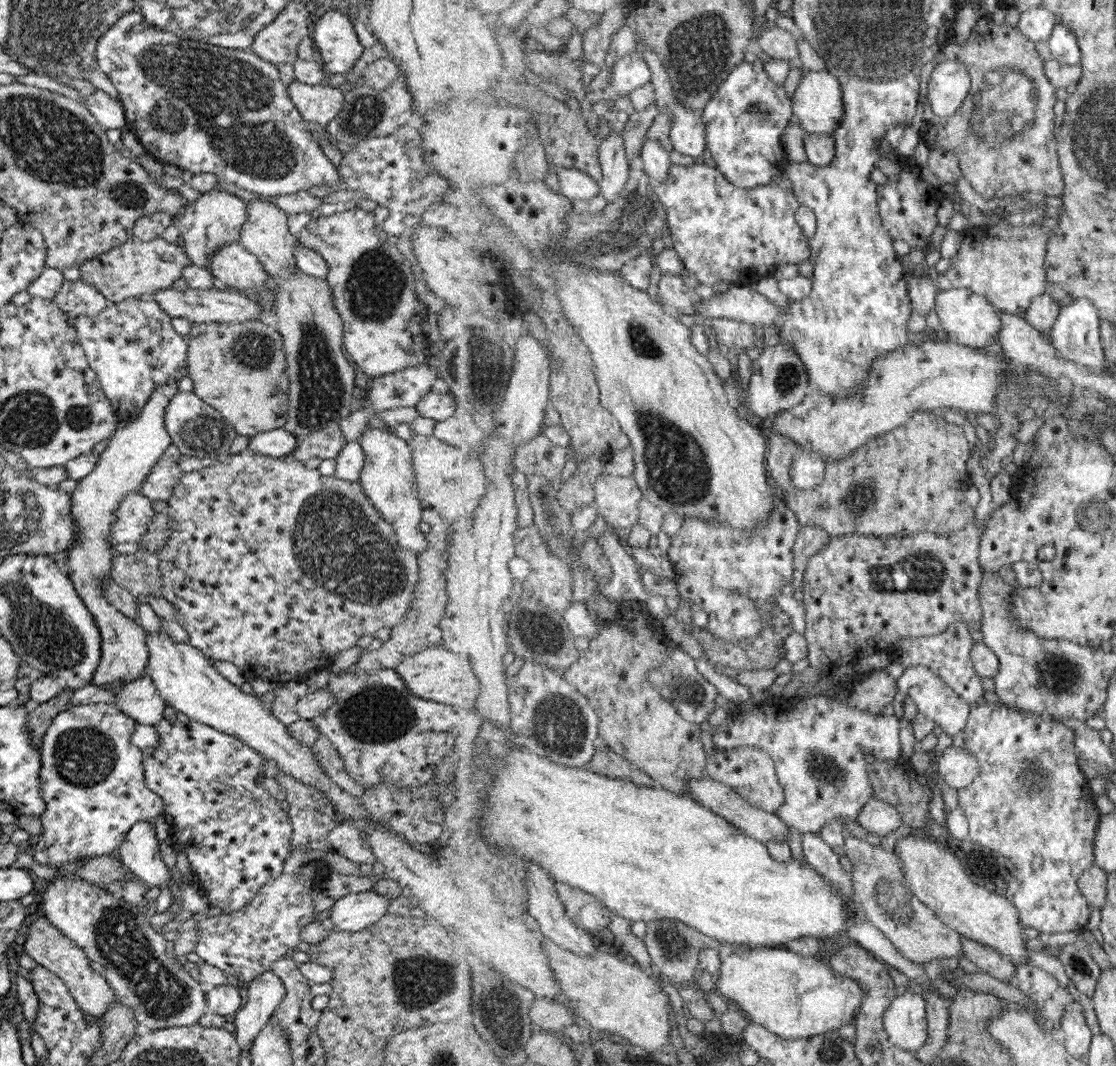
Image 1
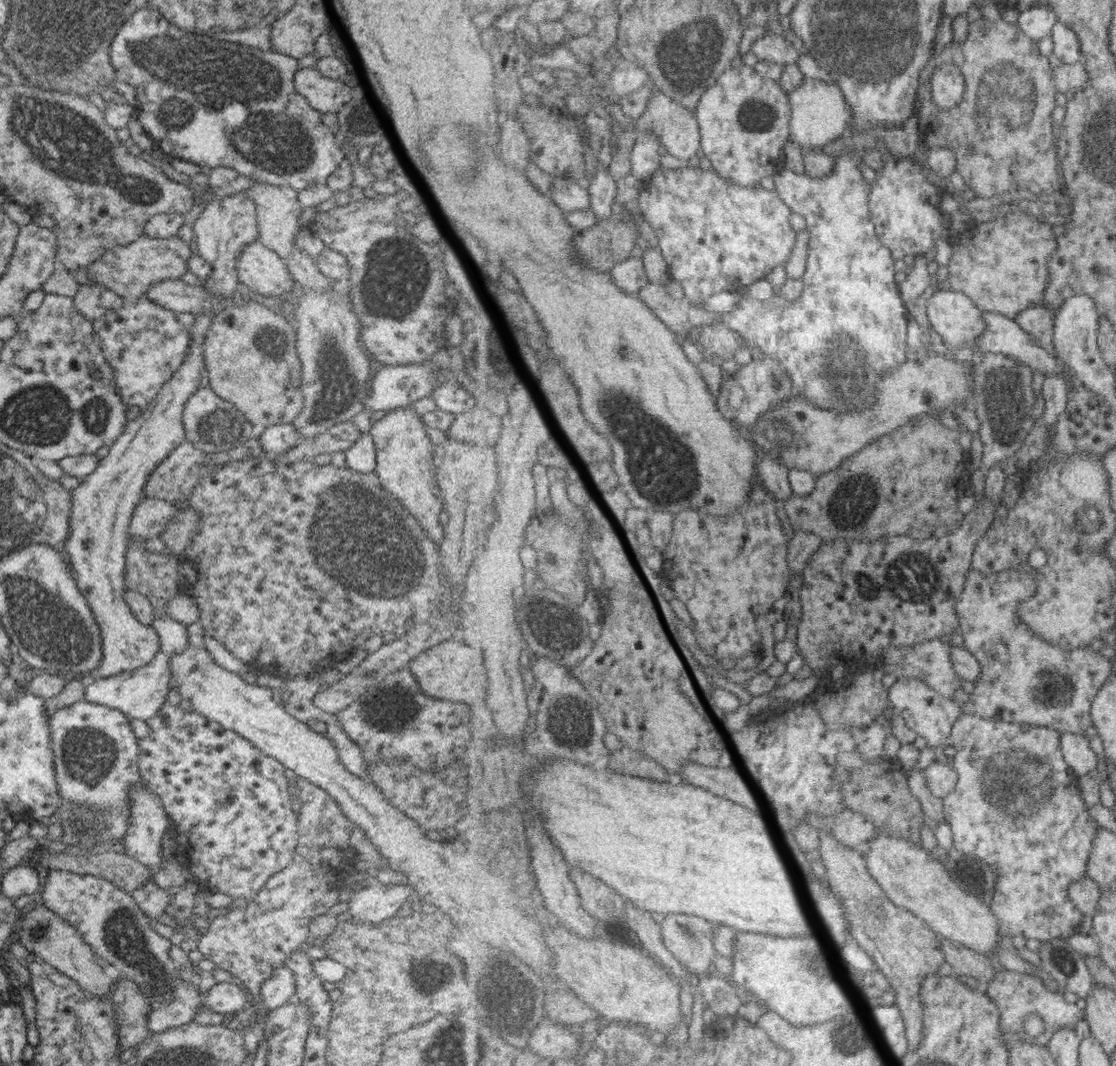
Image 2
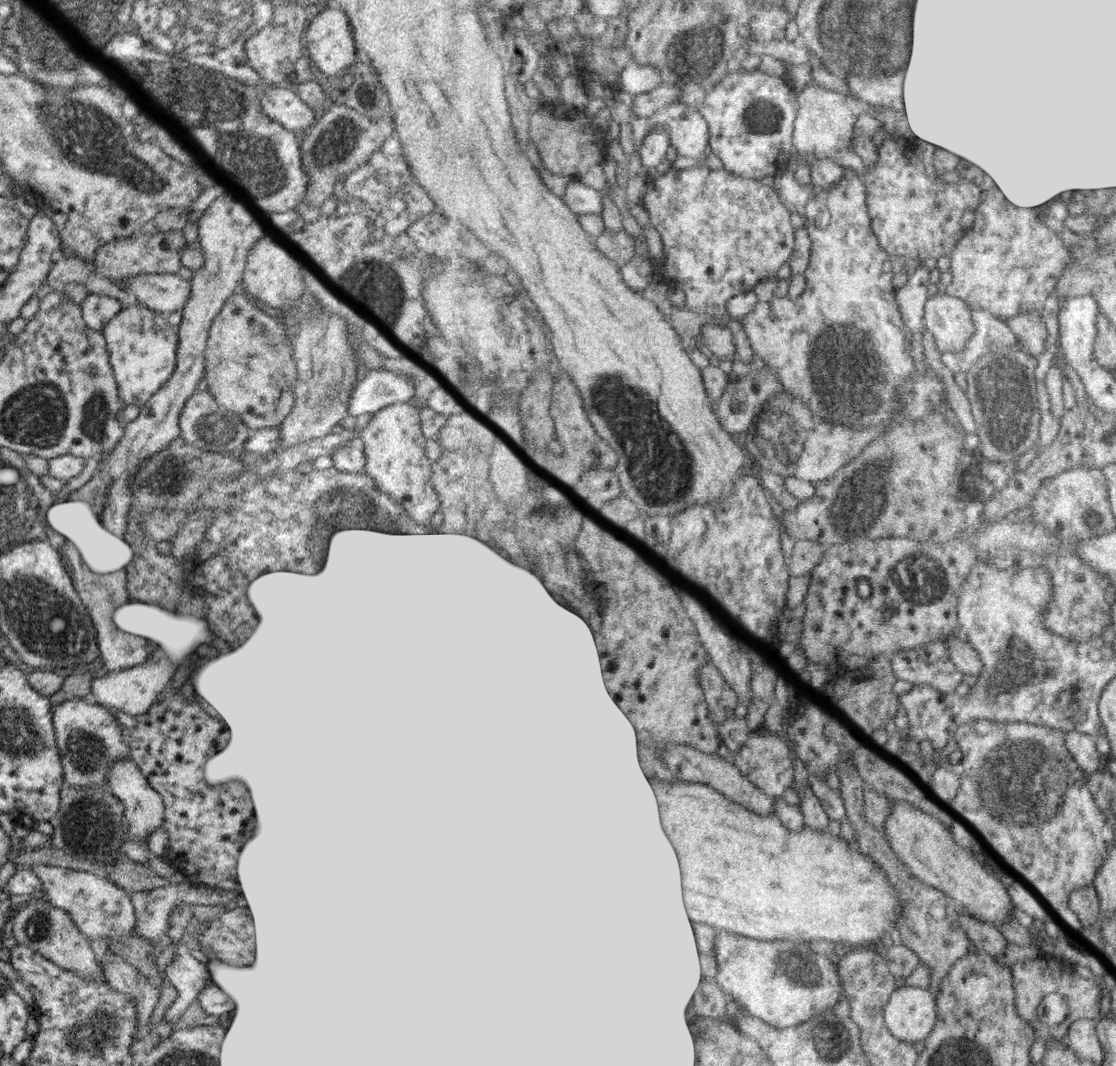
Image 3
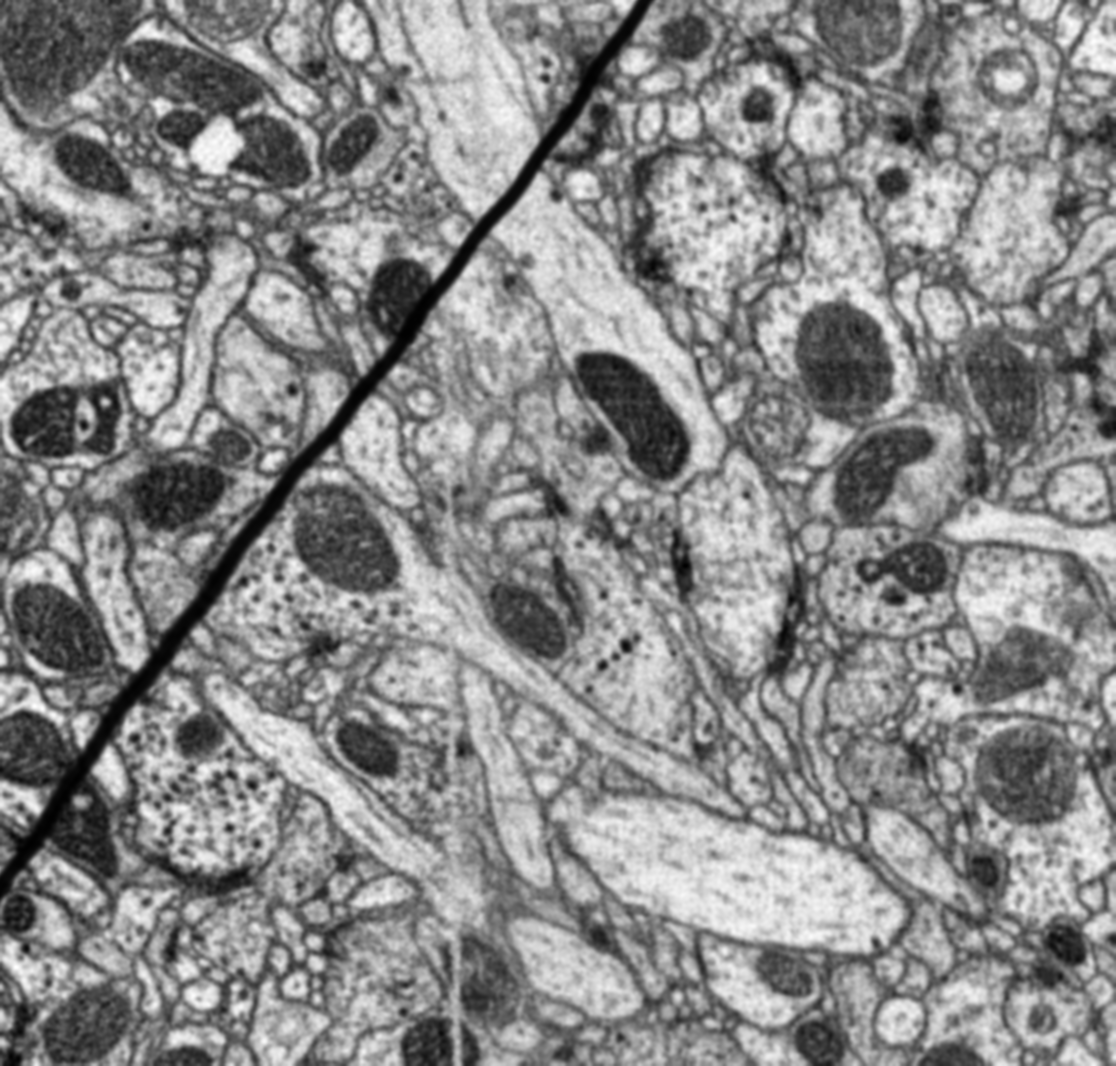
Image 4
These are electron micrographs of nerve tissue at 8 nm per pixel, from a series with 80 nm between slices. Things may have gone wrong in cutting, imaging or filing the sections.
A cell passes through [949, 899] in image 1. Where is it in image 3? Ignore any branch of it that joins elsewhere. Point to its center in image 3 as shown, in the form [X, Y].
[930, 850]

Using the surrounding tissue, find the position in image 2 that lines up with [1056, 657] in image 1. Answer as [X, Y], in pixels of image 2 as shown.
[1043, 664]

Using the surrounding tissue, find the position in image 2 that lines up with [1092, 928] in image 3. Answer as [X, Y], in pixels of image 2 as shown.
[1093, 921]

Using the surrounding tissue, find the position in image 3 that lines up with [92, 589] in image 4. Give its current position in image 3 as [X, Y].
[81, 576]

